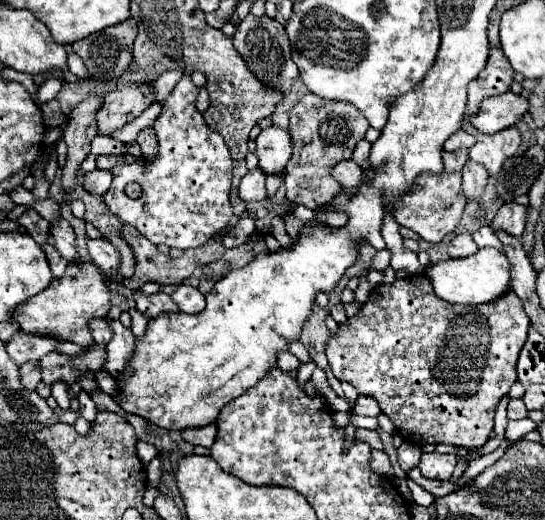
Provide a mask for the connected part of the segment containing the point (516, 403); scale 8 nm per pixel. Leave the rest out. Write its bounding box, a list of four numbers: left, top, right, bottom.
[508,398,527,420]

